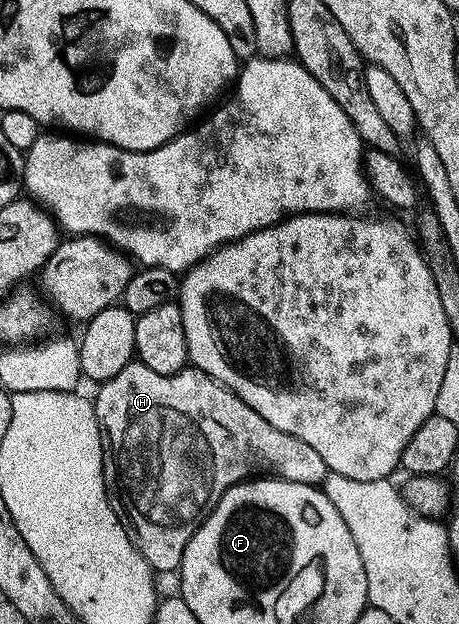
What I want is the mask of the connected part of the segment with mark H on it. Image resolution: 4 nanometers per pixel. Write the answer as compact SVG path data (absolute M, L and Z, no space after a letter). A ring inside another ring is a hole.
M135 359L124 367L124 371L120 371L120 375L101 382L97 389L98 394L93 394L92 400L96 411L96 423L102 432L102 466L106 477L106 491L111 498L123 497L126 500L123 505L117 506L118 515L122 518L126 526L126 534L132 539L136 551L140 551L140 555L144 555L144 559L150 564L150 568L155 574L177 574L181 570L186 544L192 539L194 532L200 528L203 519L214 510L218 500L233 485L239 485L251 474L261 475L266 479L317 486L321 486L328 476L324 459L320 459L320 454L313 447L308 447L308 443L304 443L304 439L296 439L296 435L288 435L284 431L272 427L272 423L268 423L268 419L264 419L264 415L256 415L256 411L252 411L252 407L248 407L248 403L244 403L244 399L240 399L227 385L212 379L212 375L199 369L183 367L179 373L160 375L160 371L152 371L152 367L143 365L141 361ZM133 497L150 497L150 501L130 501Z

